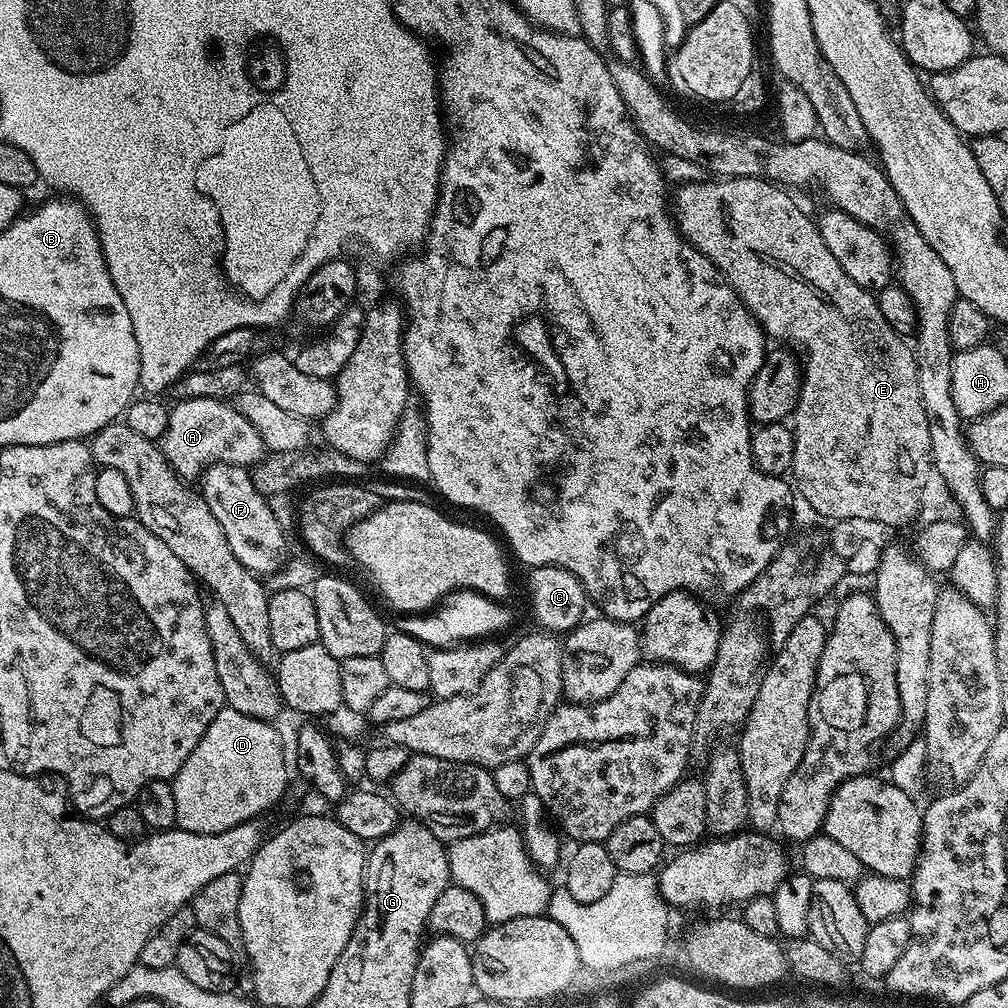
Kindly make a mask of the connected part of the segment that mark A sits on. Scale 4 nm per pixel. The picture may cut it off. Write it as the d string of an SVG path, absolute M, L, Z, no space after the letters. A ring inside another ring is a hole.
M190 398L176 400L168 413L168 425L158 441L170 466L184 480L200 478L214 464L255 466L263 461L266 449L258 430L228 400Z

